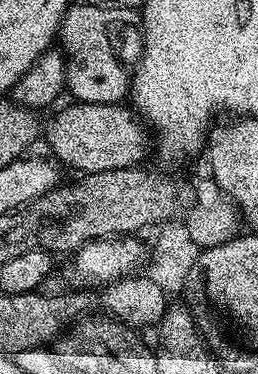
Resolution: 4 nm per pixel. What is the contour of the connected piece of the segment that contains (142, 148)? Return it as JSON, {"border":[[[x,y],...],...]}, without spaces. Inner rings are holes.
{"border":[[[77,101],[71,104],[71,107],[56,112],[54,120],[44,127],[44,143],[46,139],[50,146],[49,154],[63,168],[71,167],[77,173],[91,175],[108,169],[136,167],[143,162],[141,159],[145,157],[149,143],[151,146],[152,135],[147,124],[129,106]]]}

